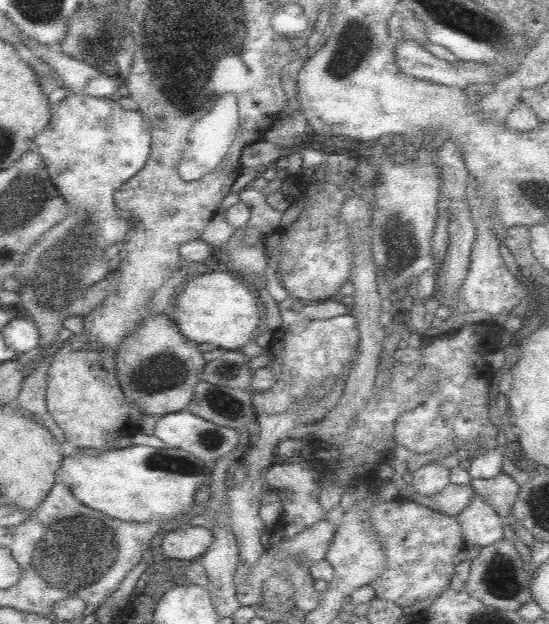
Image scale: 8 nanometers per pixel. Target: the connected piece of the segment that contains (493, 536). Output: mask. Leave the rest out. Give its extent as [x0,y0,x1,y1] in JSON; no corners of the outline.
[457,493,506,547]

